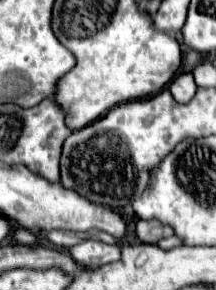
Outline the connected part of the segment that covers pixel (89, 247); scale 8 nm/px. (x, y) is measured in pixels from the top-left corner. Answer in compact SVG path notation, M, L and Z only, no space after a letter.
M83 241L83 243L69 247L69 255L73 257L73 261L77 261L77 265L93 271L93 269L99 269L107 263L119 261L121 249L111 247L111 245L101 241Z

